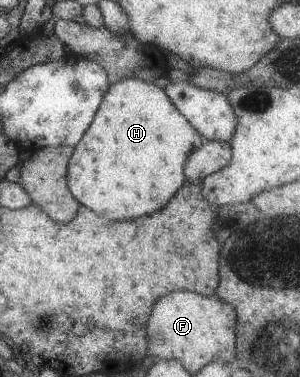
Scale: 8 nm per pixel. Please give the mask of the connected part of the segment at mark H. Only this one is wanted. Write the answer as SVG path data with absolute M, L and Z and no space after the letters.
M121 78L114 84L110 84L107 91L103 94L103 99L86 130L83 132L81 139L74 145L74 150L69 156L67 164L67 185L71 195L85 205L87 209L93 209L97 215L111 219L111 221L123 221L123 219L137 219L143 215L151 215L155 211L159 211L169 199L171 195L175 195L175 191L179 189L185 182L186 177L183 173L185 159L191 150L197 149L205 141L201 134L177 111L177 108L171 103L169 97L163 88L159 88L154 83L144 82L133 78Z

